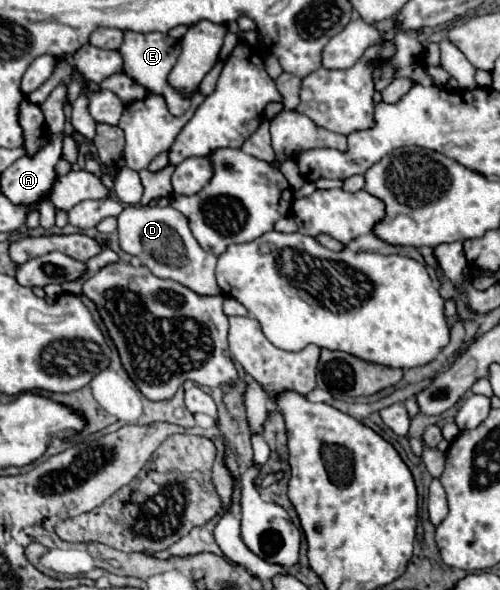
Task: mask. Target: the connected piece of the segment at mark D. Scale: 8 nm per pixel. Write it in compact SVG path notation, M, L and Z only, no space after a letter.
M125 206L117 216L119 244L127 254L137 256L155 276L175 280L197 294L221 294L221 288L215 282L215 264L217 258L205 252L193 238L187 220L181 212L171 206Z

